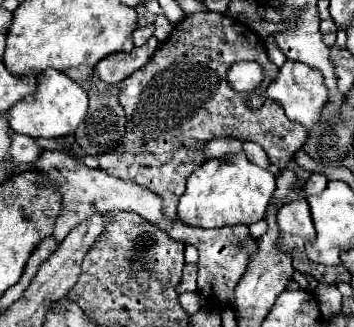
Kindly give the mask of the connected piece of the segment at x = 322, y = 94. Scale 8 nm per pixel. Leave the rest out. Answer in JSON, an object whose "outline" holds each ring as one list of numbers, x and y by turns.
{"outline":[[287,59,285,65,281,67,277,79,267,87,265,96,257,96,252,94,247,102,247,105,252,109,258,109,262,106,263,100,273,99,273,101,279,101,285,109,285,115,289,119,295,119,299,121,301,125,305,125,307,129,311,129,319,117,321,117,321,111,323,111,323,105,327,103,327,87,323,85,323,75,317,71,317,69,311,69,309,65,305,63,299,63,299,61,293,61,293,59]]}

